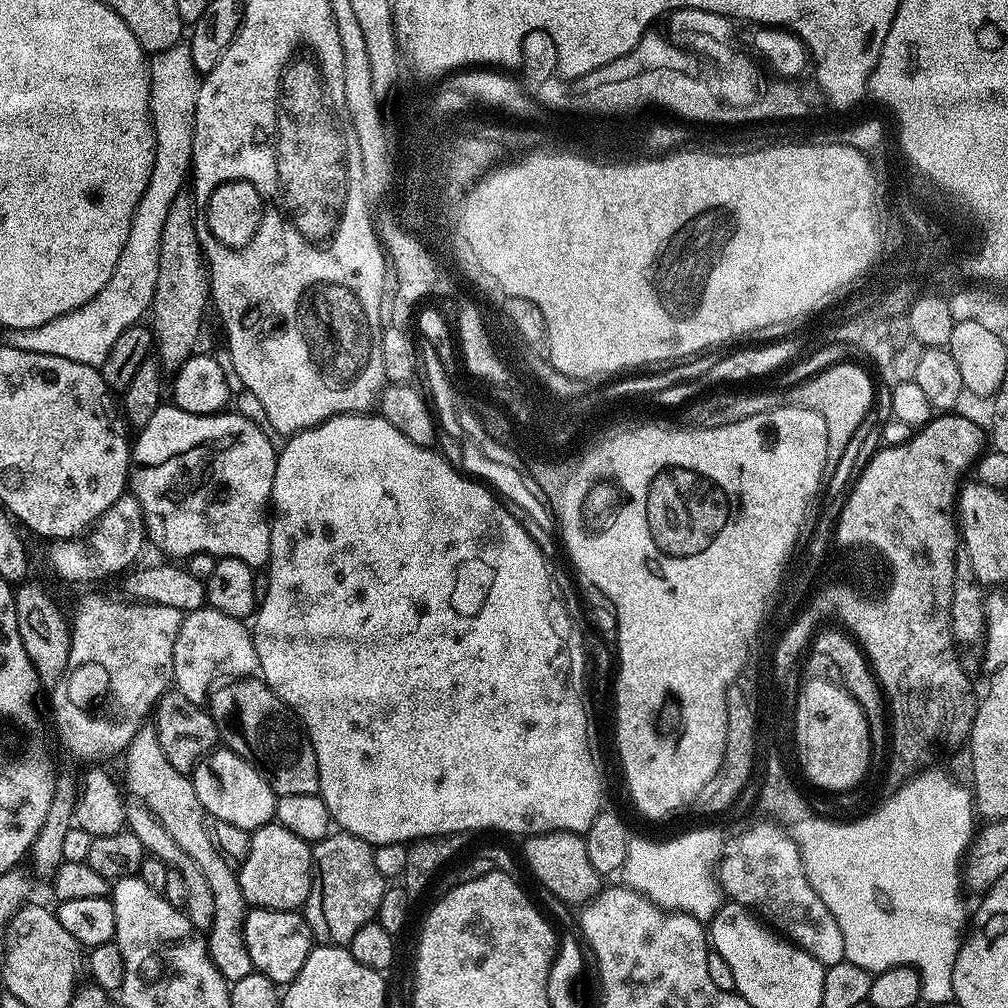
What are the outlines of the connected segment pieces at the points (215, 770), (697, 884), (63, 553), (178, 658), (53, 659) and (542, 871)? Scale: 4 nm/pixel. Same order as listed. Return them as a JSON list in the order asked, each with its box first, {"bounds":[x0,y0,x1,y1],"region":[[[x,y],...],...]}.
[{"bounds":[190,746,274,830],"region":[[[223,746],[217,747],[213,755],[204,756],[196,765],[196,769],[190,773],[190,779],[194,786],[194,794],[198,794],[198,802],[213,821],[225,820],[230,822],[230,826],[255,830],[273,819],[274,793],[271,786],[264,781],[262,774],[256,771],[253,764],[248,764],[241,756],[232,755]]]},{"bounds":[622,828,726,921],"region":[[[696,828],[673,840],[643,840],[633,835],[628,842],[626,862],[622,869],[623,883],[641,892],[659,908],[670,912],[685,912],[698,921],[711,921],[720,909],[722,888],[718,883],[718,865],[726,847],[712,828]]]},{"bounds":[48,494,146,584],"region":[[[125,494],[119,496],[96,519],[96,523],[83,533],[82,538],[55,541],[48,552],[48,560],[62,579],[69,580],[72,584],[88,584],[91,580],[104,580],[119,572],[127,573],[133,567],[131,564],[139,558],[144,544],[146,548],[144,515],[136,499],[131,494]]]},{"bounds":[172,606,259,705],"region":[[[207,606],[187,613],[181,619],[174,642],[172,679],[175,691],[186,694],[190,702],[203,705],[209,699],[213,686],[237,678],[251,677],[259,666],[252,634],[245,621],[230,618],[230,614],[222,614]]]},{"bounds":[14,581,70,688],"region":[[[23,581],[14,592],[15,618],[18,620],[19,637],[23,649],[39,676],[43,687],[51,688],[68,670],[70,624],[49,592],[38,582]]]},{"bounds":[523,832,603,906],"region":[[[538,832],[523,841],[524,858],[537,880],[558,899],[583,906],[602,890],[603,879],[586,854],[586,842],[579,832]]]}]

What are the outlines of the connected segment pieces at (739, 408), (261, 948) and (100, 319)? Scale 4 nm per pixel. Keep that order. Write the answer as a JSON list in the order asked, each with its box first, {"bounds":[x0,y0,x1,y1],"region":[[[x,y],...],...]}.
[{"bounds":[684,362,872,468],"region":[[[856,362],[832,365],[801,384],[768,392],[765,396],[760,392],[712,392],[709,396],[693,399],[684,411],[687,421],[695,427],[713,428],[742,422],[742,418],[750,418],[769,408],[809,408],[817,412],[826,424],[832,424],[832,464],[840,468],[844,455],[849,455],[858,433],[865,427],[864,419],[872,408],[872,380],[867,370],[859,366]]]},{"bounds":[244,908,314,986],"region":[[[252,908],[245,915],[244,941],[253,969],[273,980],[277,986],[286,986],[296,977],[314,947],[310,926],[299,911],[283,912],[269,908]]]},{"bounds":[7,190,170,369],"region":[[[150,190],[150,194],[142,194],[142,198],[138,202],[138,206],[134,210],[134,218],[130,222],[130,234],[126,234],[126,246],[122,246],[122,254],[118,258],[118,266],[114,266],[114,274],[110,274],[110,282],[106,282],[106,286],[102,286],[102,290],[94,298],[90,298],[90,302],[86,302],[80,308],[76,308],[72,312],[62,314],[58,318],[54,318],[50,322],[46,322],[37,328],[18,328],[7,333],[7,347],[17,348],[18,350],[26,350],[34,354],[54,354],[58,358],[70,358],[70,362],[82,362],[88,364],[91,368],[99,369],[101,364],[106,362],[106,354],[110,350],[110,346],[114,346],[114,342],[118,342],[118,334],[122,334],[127,328],[133,327],[137,323],[136,320],[140,315],[147,313],[152,306],[154,298],[154,286],[158,282],[158,254],[160,253],[160,243],[162,242],[162,226],[166,226],[166,214],[170,214],[170,208],[166,208],[166,196],[154,196],[154,192]]]}]

